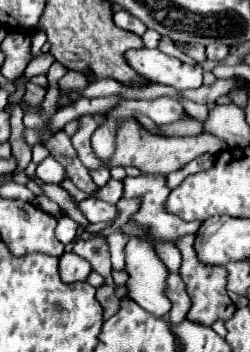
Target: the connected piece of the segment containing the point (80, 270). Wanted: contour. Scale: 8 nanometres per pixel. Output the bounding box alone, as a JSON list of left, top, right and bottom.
[59,252,91,282]

